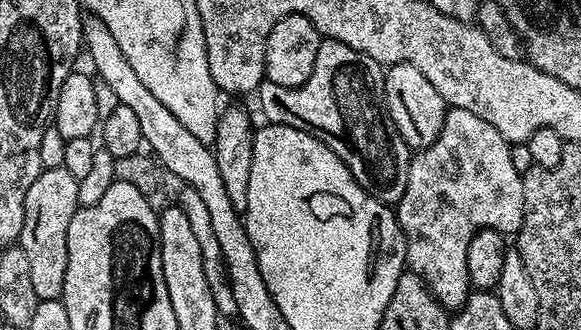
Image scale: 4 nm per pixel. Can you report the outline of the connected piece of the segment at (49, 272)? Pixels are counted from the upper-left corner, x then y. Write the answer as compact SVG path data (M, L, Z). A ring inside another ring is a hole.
M44 169L33 179L33 187L25 195L25 219L18 239L29 259L33 291L40 301L57 301L63 296L65 267L69 263L69 223L80 209L77 199L79 181L61 169Z

